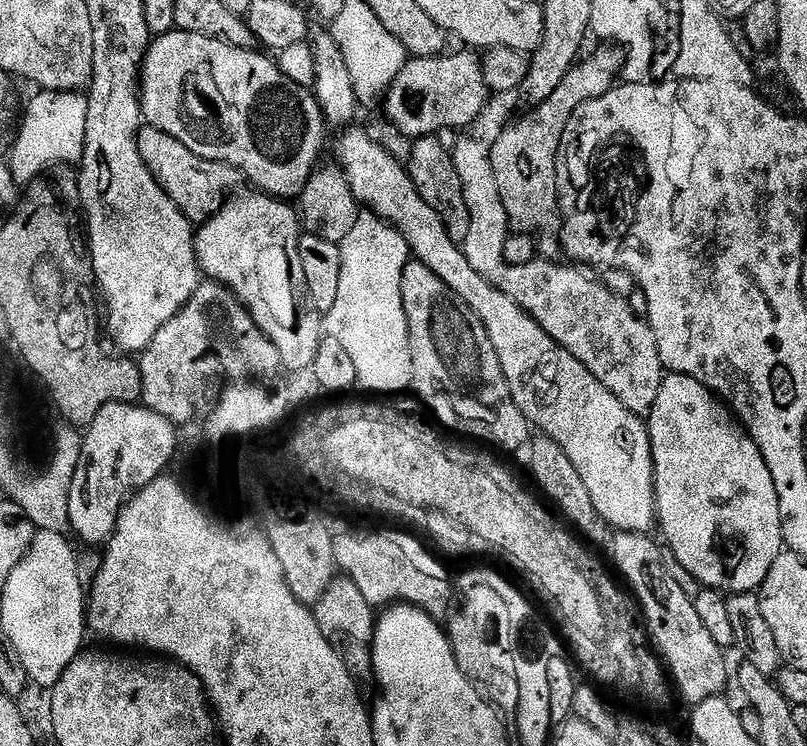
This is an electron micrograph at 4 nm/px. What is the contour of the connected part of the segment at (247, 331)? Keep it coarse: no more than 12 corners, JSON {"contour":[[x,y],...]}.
{"contour":[[201,282],[139,353],[143,406],[177,426],[215,380],[282,368],[232,289]]}

